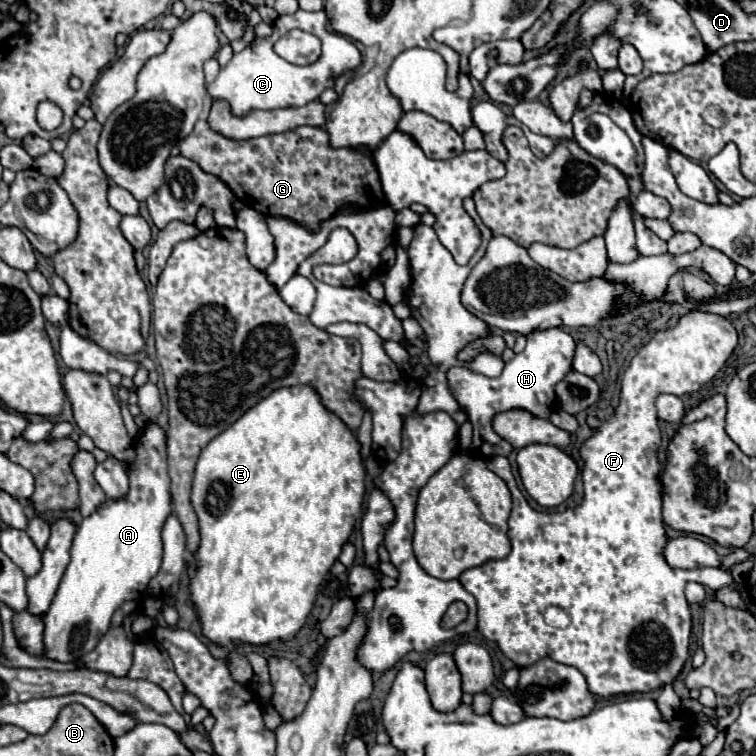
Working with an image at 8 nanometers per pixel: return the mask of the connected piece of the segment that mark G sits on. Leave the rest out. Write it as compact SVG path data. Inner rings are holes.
M200 118L190 136L180 144L180 154L200 164L204 172L218 176L234 192L238 200L246 206L266 214L266 216L284 216L290 218L308 230L318 230L318 224L336 214L342 204L354 204L356 208L370 210L376 204L386 204L384 192L380 190L380 176L372 162L372 152L368 148L332 148L328 144L328 132L324 128L300 126L282 134L268 134L260 138L250 138L244 142L228 140L208 128L206 118Z

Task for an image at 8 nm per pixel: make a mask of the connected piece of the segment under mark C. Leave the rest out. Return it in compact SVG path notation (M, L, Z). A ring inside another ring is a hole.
M296 10L294 14L288 14L288 16L278 16L272 24L272 34L268 38L262 38L262 40L254 40L250 46L246 46L242 52L234 54L232 60L220 70L218 78L208 84L208 94L212 98L224 98L230 102L232 106L232 112L234 116L246 116L246 112L254 110L254 108L260 108L260 110L272 110L272 108L290 108L290 106L304 106L312 100L316 100L326 88L332 88L336 78L342 76L344 72L348 70L354 70L361 63L361 53L354 46L349 38L330 31L328 28L324 28L324 24L328 24L327 15L323 10L318 12L306 12L306 10ZM286 28L300 28L300 30L306 30L306 32L312 32L320 38L322 42L322 52L320 58L314 62L314 64L308 64L308 66L296 66L296 64L290 64L286 62L284 58L280 58L274 50L272 50L272 44L282 36L286 34Z

